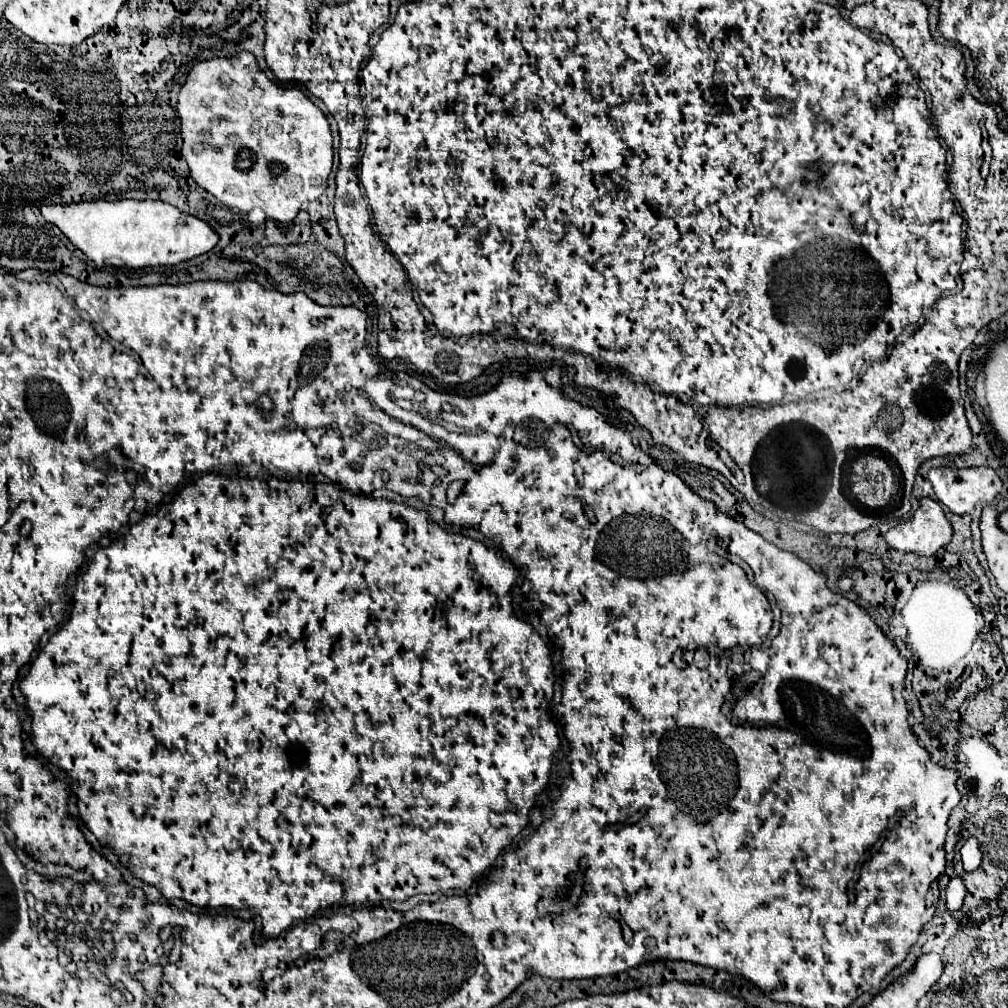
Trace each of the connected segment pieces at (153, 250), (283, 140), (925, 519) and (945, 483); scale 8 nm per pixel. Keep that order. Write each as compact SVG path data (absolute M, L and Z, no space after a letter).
M99 199L71 205L43 205L41 213L99 267L105 267L115 259L121 259L133 269L175 265L211 251L219 241L219 235L209 227L207 221L183 213L165 201L125 199L111 203Z
M241 51L237 55L231 55L231 57L213 57L213 59L205 59L205 61L195 63L191 67L191 71L187 73L187 79L185 79L185 83L183 83L181 91L179 91L177 115L181 119L183 157L187 159L187 165L191 169L191 177L197 181L199 187L203 187L205 191L215 195L227 207L237 207L239 211L245 211L245 213L249 213L253 207L259 207L269 219L275 219L279 223L291 223L297 217L297 213L301 211L301 205L307 203L307 201L317 199L327 187L327 179L329 179L329 173L331 173L331 167L333 167L333 137L331 137L331 129L329 129L327 117L295 85L281 87L279 83L271 81L265 75L265 71L259 67L255 55L249 53L249 51Z
M923 497L919 503L919 509L909 521L899 523L885 533L885 541L897 551L929 557L951 541L953 527L937 501Z
M989 467L931 469L929 481L937 499L957 515L971 513L977 505L989 505L1001 493L1001 479Z

